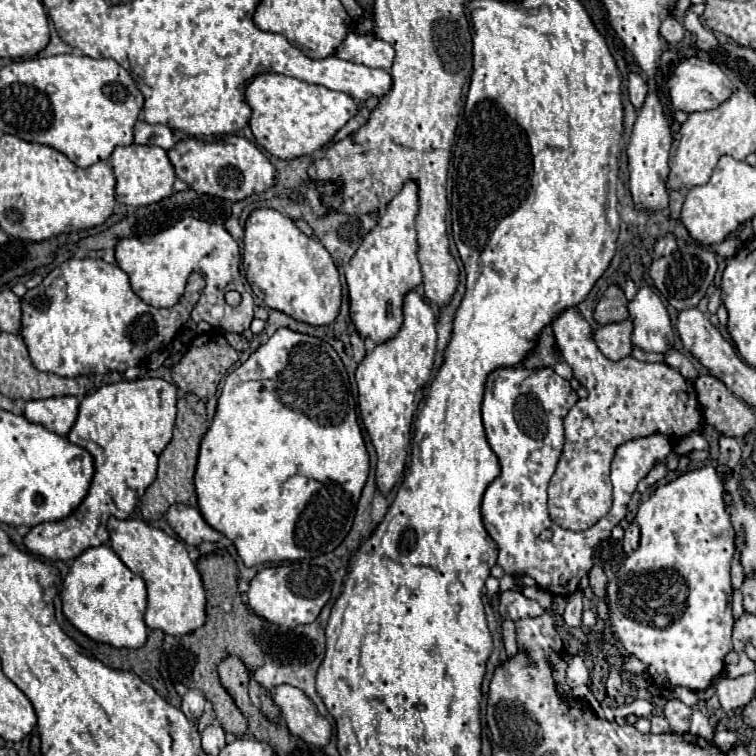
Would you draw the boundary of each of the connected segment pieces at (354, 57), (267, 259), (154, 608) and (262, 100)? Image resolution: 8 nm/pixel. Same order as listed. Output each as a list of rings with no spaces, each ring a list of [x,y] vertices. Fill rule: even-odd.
[[[354,31],[348,33],[344,43],[338,47],[336,55],[352,63],[362,63],[366,67],[386,71],[392,67],[394,61],[394,49],[386,41],[374,35],[356,35]]]
[[[258,209],[246,221],[244,267],[254,295],[270,309],[308,325],[330,325],[340,315],[342,283],[338,269],[322,243],[304,235],[292,219],[274,209]]]
[[[110,519],[108,531],[114,553],[132,573],[140,575],[148,587],[148,609],[144,615],[148,629],[160,629],[176,637],[184,637],[200,629],[206,623],[206,591],[184,543],[146,525],[142,519]]]
[[[278,73],[258,75],[246,89],[246,101],[252,107],[250,129],[256,141],[282,161],[306,157],[322,149],[358,113],[358,105],[350,95]]]

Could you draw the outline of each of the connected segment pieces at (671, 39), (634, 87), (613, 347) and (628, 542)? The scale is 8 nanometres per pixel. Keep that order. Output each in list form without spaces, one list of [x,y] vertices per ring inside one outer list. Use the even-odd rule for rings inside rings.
[[[668,15],[668,17],[662,21],[662,25],[660,25],[660,35],[662,35],[668,43],[678,43],[678,41],[682,41],[684,33],[686,33],[684,25],[682,25],[674,15]]]
[[[632,73],[632,75],[628,77],[628,91],[630,91],[630,103],[634,105],[636,111],[640,111],[642,105],[644,105],[644,99],[646,99],[646,95],[648,95],[648,85],[646,85],[646,81],[644,81],[640,75]]]
[[[626,319],[620,323],[598,327],[594,331],[594,341],[604,357],[608,357],[610,361],[620,361],[632,353],[630,335],[632,335],[632,321]]]
[[[632,521],[630,527],[626,529],[624,533],[624,539],[622,539],[622,545],[624,545],[624,553],[630,555],[636,547],[638,547],[638,541],[640,541],[640,531],[638,531],[638,525]]]

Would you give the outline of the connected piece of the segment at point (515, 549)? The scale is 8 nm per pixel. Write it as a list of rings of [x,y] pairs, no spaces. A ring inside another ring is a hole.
[[[502,367],[496,369],[488,375],[486,381],[486,393],[484,393],[484,403],[482,403],[482,419],[484,419],[484,429],[488,443],[492,451],[496,453],[502,473],[490,483],[490,487],[484,493],[482,499],[482,521],[490,537],[498,545],[498,565],[504,569],[506,575],[518,577],[518,575],[528,575],[536,581],[538,587],[546,589],[552,595],[562,595],[568,597],[578,589],[578,583],[582,577],[588,575],[592,567],[592,551],[600,539],[608,539],[610,531],[624,519],[626,515],[626,505],[636,491],[636,485],[650,473],[650,469],[656,465],[658,459],[666,459],[668,453],[672,451],[670,439],[664,435],[650,435],[650,439],[636,439],[630,443],[624,443],[618,447],[614,461],[612,461],[612,487],[614,487],[614,503],[610,513],[600,519],[594,527],[574,533],[566,531],[558,525],[552,523],[546,507],[546,487],[550,483],[550,477],[556,471],[558,459],[562,455],[562,445],[564,445],[564,429],[562,429],[562,419],[566,417],[568,409],[578,401],[576,391],[570,387],[566,379],[554,373],[554,369],[524,369],[524,367]],[[544,529],[550,529],[554,535],[550,541],[542,541],[540,533]]]

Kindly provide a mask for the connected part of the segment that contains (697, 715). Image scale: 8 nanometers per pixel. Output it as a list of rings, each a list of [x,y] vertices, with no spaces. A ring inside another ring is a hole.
[[[694,711],[694,713],[692,713],[690,733],[692,733],[692,735],[698,735],[698,737],[704,737],[706,741],[712,741],[712,743],[714,743],[714,729],[710,727],[708,717],[704,717],[700,711]]]

